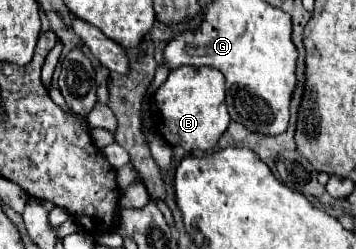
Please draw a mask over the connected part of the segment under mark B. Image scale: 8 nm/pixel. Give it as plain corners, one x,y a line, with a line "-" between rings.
179,67
171,71
167,81
153,95
153,107
155,107
155,123
163,139
173,147
183,147
187,153
209,151
211,147
215,147
215,143
229,125
229,113
225,107
225,77
221,77
221,73
213,67

